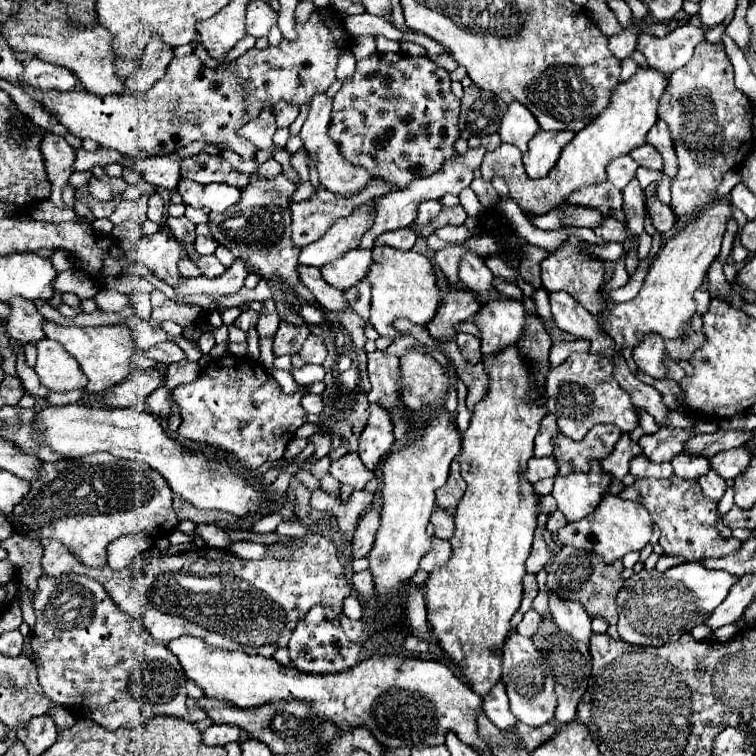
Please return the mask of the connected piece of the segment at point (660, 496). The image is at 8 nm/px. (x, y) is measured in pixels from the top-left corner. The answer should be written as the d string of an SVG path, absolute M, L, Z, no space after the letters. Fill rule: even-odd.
M673 476L667 480L651 480L651 478L635 480L635 484L625 488L619 494L619 498L639 502L649 510L653 522L661 530L659 544L663 552L669 556L681 556L685 562L701 560L707 556L719 558L719 556L733 554L741 546L737 538L723 538L717 532L717 526L715 526L719 520L717 502L709 500L703 494L697 480L683 480L679 476Z

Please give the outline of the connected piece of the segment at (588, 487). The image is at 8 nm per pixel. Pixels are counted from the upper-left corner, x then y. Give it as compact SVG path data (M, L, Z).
M595 460L591 462L591 472L587 474L571 474L567 478L557 476L551 496L567 522L575 522L589 516L597 508L609 484L611 478L603 474L601 464Z

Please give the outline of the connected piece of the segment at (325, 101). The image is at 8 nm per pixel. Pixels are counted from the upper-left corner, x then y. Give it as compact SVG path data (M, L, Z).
M315 94L311 100L309 116L301 128L301 140L305 144L305 150L311 154L311 158L315 158L315 166L319 170L323 186L327 186L335 194L357 194L371 182L371 174L363 168L351 166L347 160L341 158L335 142L327 136L327 126L331 120L329 114L331 114L331 98L327 94Z

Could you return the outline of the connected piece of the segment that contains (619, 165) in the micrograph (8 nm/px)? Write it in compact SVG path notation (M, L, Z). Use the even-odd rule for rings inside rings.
M623 156L623 158L615 158L615 162L611 162L611 166L607 168L607 176L609 176L609 182L623 190L633 178L635 178L635 172L637 172L639 164L631 158L631 156Z

